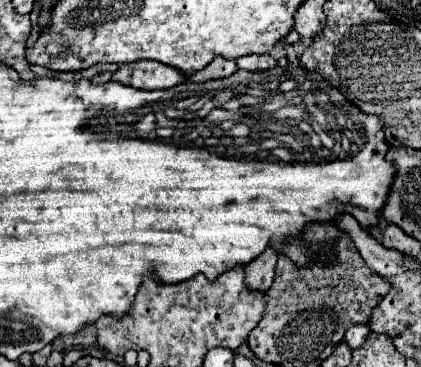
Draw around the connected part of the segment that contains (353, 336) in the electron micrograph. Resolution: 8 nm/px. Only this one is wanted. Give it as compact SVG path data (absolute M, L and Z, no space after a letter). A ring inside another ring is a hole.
M356 325L356 327L350 327L350 331L346 331L344 341L350 345L350 349L358 349L368 335L370 335L368 325Z

